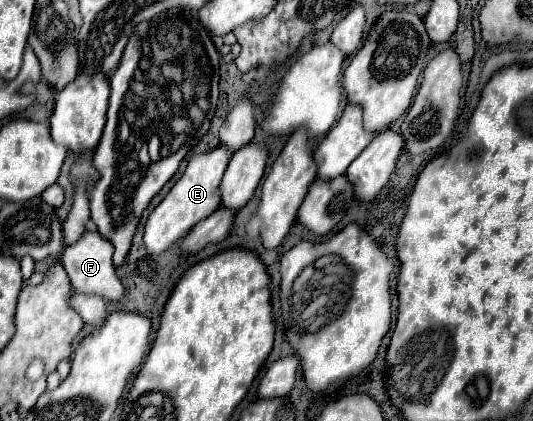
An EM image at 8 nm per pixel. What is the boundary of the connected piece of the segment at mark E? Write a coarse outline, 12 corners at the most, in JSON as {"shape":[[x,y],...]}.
{"shape":[[232,152],[194,154],[144,226],[160,254],[220,208]]}

